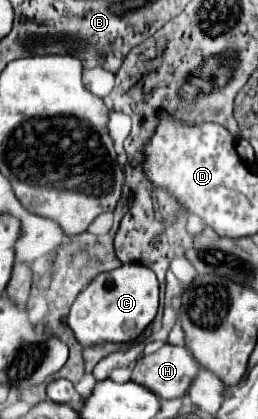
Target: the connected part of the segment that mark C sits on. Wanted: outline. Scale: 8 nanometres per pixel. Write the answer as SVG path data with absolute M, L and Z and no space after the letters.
M123 264L111 272L101 272L79 292L69 312L69 326L83 346L101 342L127 342L137 338L155 318L159 308L159 282L153 270L141 264Z

